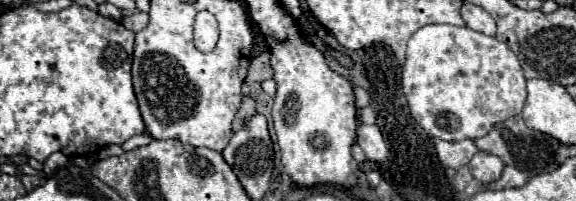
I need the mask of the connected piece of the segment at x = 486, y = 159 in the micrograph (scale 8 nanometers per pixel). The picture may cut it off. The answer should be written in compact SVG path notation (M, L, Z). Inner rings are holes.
M480 150L478 154L472 156L472 160L468 162L468 168L474 178L478 178L482 184L488 184L488 182L500 178L504 162L498 156Z

